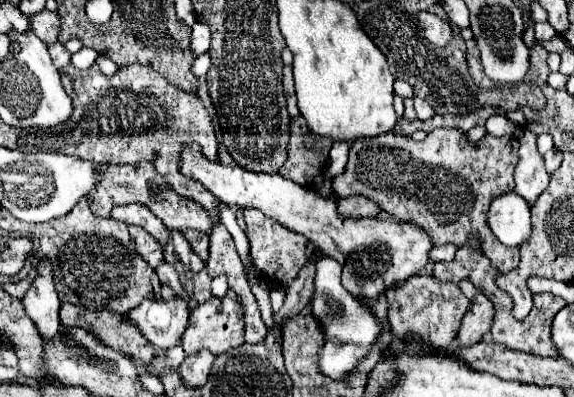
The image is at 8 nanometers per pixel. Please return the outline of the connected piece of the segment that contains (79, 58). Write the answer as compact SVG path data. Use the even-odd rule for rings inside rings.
M83 46L77 54L73 54L71 64L73 64L75 68L79 68L79 70L85 70L85 68L89 68L89 66L95 62L95 58L97 58L97 56L99 56L99 54L97 54L95 50L91 50L91 48Z

